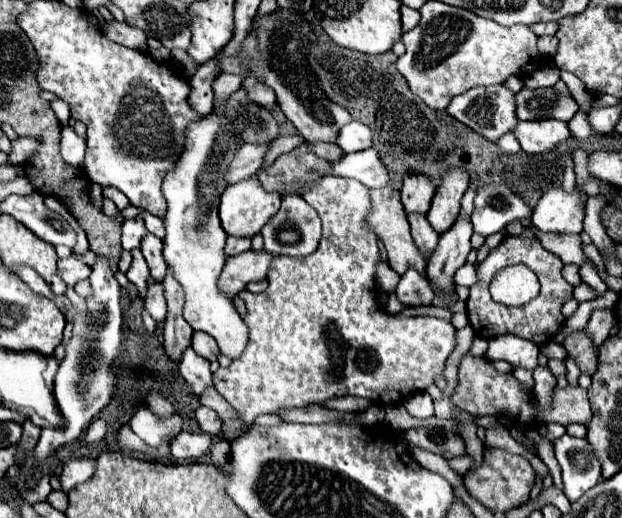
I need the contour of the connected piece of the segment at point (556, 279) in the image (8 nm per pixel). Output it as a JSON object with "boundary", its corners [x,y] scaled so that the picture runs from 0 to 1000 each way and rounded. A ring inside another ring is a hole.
{"boundary":[[[847,438],[844,450],[834,458],[825,458],[825,454],[812,458],[805,465],[805,473],[799,481],[793,481],[777,508],[767,512],[767,546],[757,554],[757,566],[751,577],[754,624],[764,635],[764,643],[780,654],[818,643],[818,647],[831,647],[847,658],[857,658],[863,666],[883,662],[905,624],[905,608],[902,608],[905,585],[912,585],[921,573],[921,554],[905,539],[902,519],[905,519],[905,504],[867,469],[867,461],[854,438]],[[834,508],[847,512],[867,535],[870,562],[867,562],[863,577],[857,577],[838,593],[818,593],[818,589],[793,581],[786,569],[786,546],[789,546],[793,531],[799,523],[805,523],[809,515],[834,512]]]}

